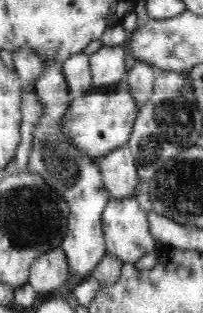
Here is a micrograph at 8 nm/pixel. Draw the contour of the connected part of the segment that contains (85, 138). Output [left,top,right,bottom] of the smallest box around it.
[63,88,138,160]

